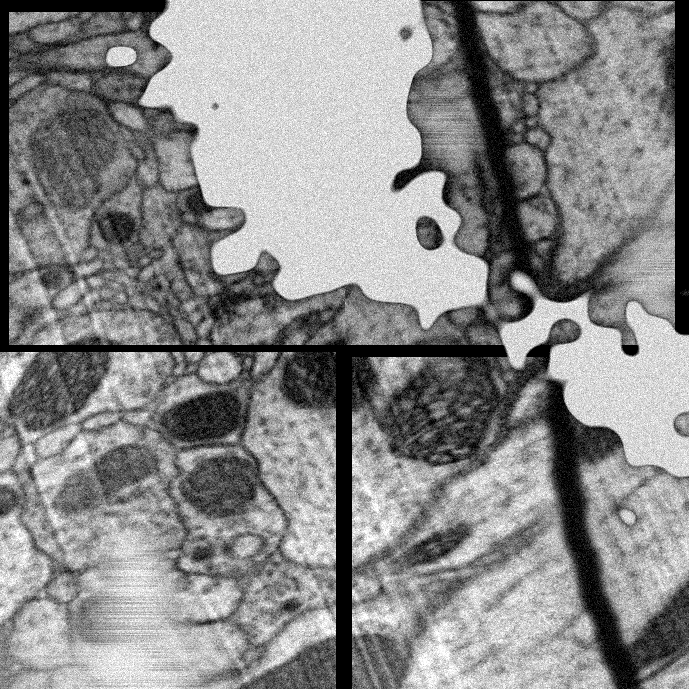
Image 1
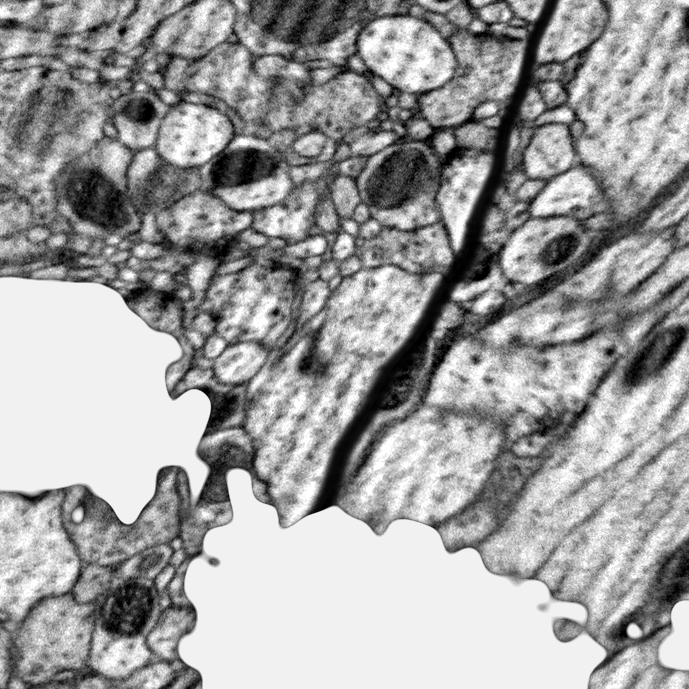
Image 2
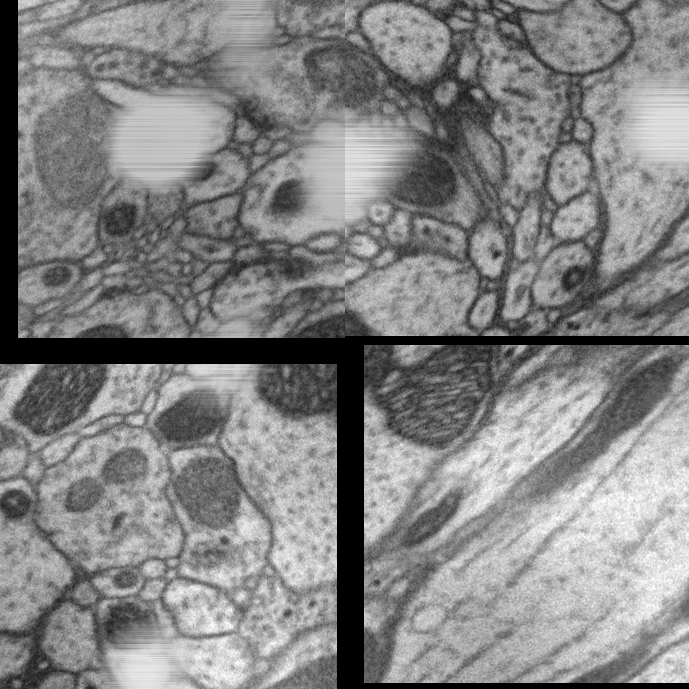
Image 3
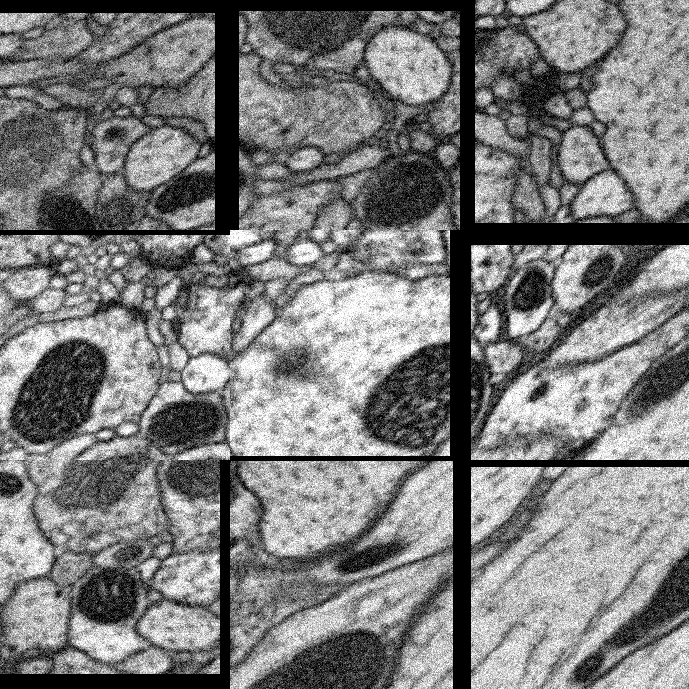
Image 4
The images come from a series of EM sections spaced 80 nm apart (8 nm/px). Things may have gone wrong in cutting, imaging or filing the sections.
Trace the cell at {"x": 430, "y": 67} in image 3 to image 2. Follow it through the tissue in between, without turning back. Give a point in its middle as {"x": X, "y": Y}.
{"x": 407, "y": 53}

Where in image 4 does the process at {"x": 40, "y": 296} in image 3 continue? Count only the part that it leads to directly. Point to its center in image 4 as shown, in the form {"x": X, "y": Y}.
{"x": 27, "y": 283}

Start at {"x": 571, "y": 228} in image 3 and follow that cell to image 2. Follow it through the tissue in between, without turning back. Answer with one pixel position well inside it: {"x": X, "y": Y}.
{"x": 571, "y": 194}

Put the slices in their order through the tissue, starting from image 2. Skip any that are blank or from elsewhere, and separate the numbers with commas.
2, 4, 1, 3

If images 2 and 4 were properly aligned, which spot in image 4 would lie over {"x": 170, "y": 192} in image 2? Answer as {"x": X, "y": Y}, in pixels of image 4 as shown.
{"x": 128, "y": 211}

